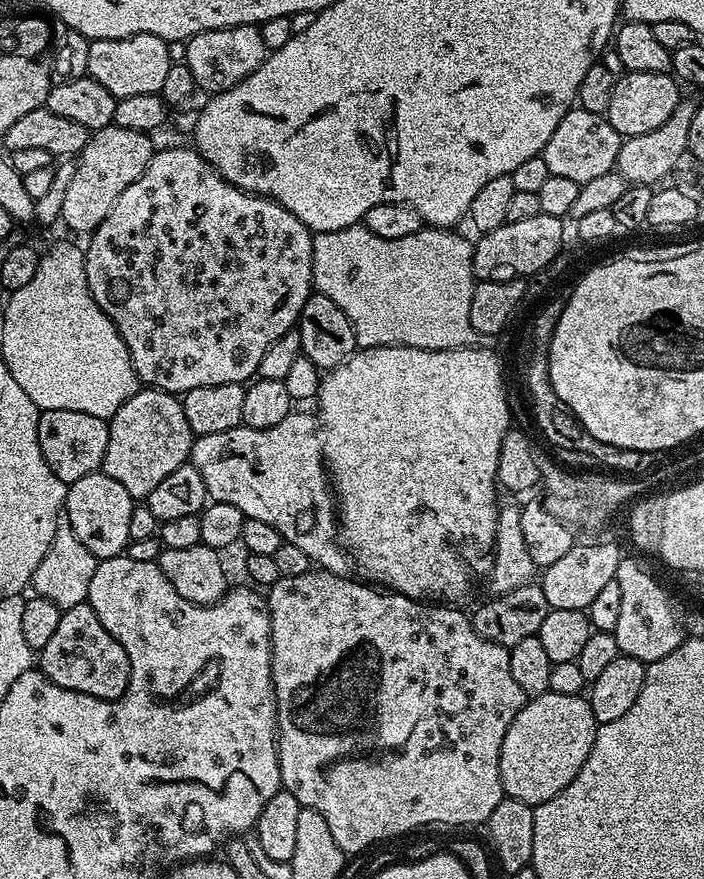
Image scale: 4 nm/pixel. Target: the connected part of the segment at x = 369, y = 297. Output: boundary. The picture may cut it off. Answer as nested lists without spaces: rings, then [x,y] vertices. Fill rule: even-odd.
[[[360,224],[318,232],[312,237],[312,287],[350,318],[357,349],[391,344],[426,350],[478,348],[487,345],[490,338],[470,326],[470,298],[478,283],[472,275],[473,247],[473,241],[459,236],[456,230],[431,226],[421,227],[406,238],[378,238]]]

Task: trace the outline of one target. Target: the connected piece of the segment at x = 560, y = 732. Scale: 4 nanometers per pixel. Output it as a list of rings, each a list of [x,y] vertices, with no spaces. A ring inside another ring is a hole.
[[[546,691],[541,696],[531,697],[524,703],[522,710],[518,710],[514,722],[510,722],[510,730],[506,730],[506,738],[502,738],[500,773],[505,797],[535,806],[566,790],[566,786],[574,782],[578,770],[582,770],[582,762],[590,758],[597,727],[592,707],[583,695],[571,696]]]

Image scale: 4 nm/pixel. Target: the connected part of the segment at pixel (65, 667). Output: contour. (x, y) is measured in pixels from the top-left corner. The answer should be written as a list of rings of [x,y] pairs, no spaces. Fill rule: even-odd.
[[[87,602],[61,611],[50,642],[39,649],[38,668],[47,680],[66,690],[90,694],[103,700],[122,698],[130,682],[130,658],[126,650],[122,650],[110,630],[98,622],[98,614],[94,614]]]

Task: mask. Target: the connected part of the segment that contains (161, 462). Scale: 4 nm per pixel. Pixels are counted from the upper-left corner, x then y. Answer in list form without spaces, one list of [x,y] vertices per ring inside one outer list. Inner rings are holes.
[[[141,387],[112,415],[102,470],[120,483],[133,501],[143,501],[178,466],[189,463],[193,434],[184,405],[173,393]]]

